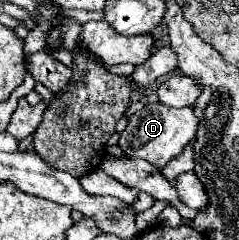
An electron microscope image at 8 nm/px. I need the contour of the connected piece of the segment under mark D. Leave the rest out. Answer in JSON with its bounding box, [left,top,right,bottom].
[119,103,197,169]

